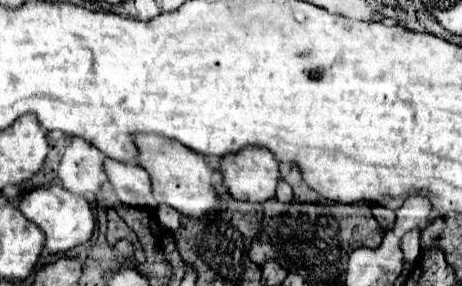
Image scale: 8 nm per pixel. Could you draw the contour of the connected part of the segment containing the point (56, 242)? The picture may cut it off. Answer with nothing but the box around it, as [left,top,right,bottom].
[19,185,95,253]

